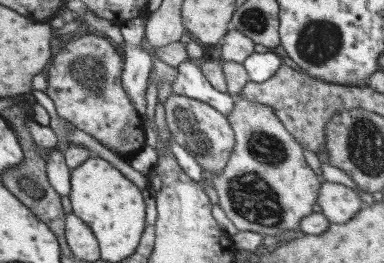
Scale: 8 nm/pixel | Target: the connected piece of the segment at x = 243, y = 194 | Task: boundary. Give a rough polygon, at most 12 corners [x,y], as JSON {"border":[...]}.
{"border":[[241,92],[207,183],[237,230],[277,238],[320,180],[270,106]]}

